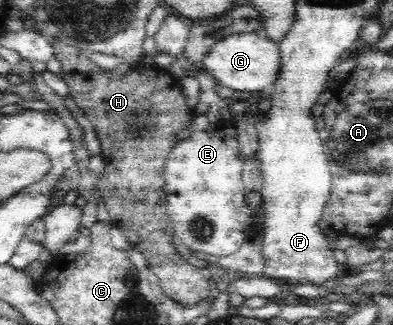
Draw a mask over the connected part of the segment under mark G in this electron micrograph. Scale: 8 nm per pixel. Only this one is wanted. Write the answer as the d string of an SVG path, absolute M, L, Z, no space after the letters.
M242 32L226 36L218 44L214 44L210 55L204 60L203 66L210 71L222 86L244 92L271 90L282 68L279 43L257 33Z

